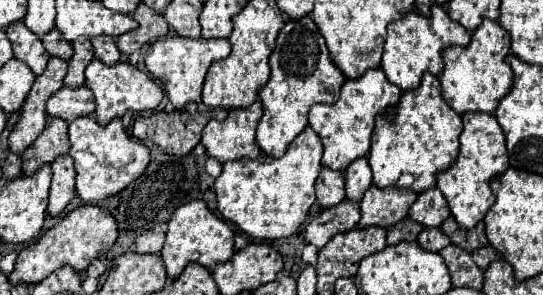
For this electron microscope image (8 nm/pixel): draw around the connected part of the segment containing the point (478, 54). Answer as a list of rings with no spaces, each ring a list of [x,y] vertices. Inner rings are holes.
[[[486,18],[474,32],[468,46],[448,46],[442,52],[444,70],[438,76],[444,100],[458,112],[488,112],[492,114],[498,102],[512,86],[512,70],[504,62],[510,52],[510,34],[496,22]]]

